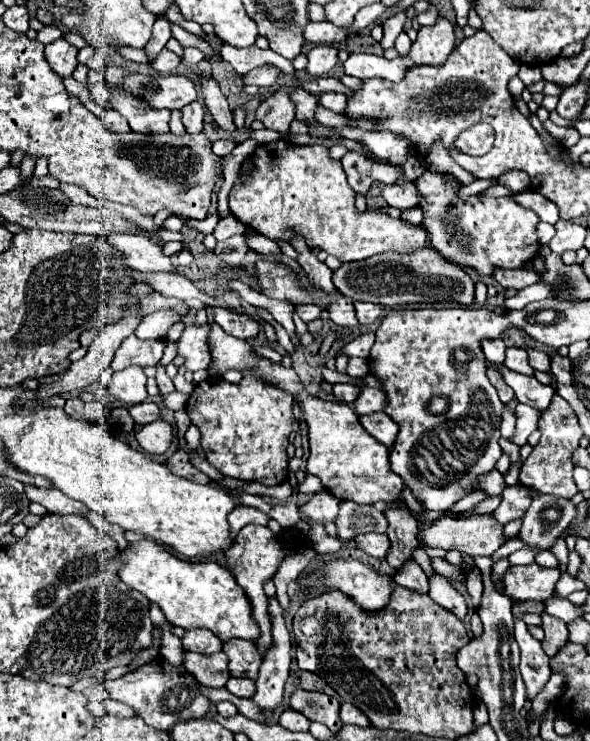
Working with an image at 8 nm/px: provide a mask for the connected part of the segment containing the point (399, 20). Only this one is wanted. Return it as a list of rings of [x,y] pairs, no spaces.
[[[400,12],[398,16],[392,16],[384,22],[384,38],[382,38],[382,48],[392,48],[394,46],[394,40],[396,36],[404,30],[404,24],[406,24],[406,12]]]

